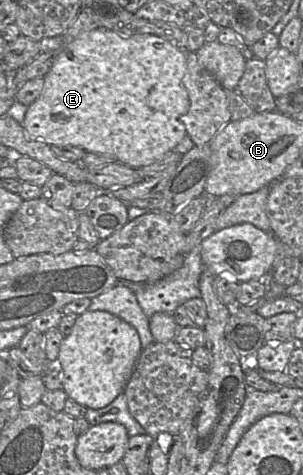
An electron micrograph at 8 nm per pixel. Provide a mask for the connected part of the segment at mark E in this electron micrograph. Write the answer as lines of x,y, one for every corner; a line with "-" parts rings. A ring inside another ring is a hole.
97,27
65,43
64,36
44,38
39,41
41,52
54,52
55,59
52,67
44,78
44,87
38,98
28,106
24,121
20,124
26,134
47,145
75,146
86,152
102,154
114,158
117,162
138,169
160,160
167,152
173,151
187,134
182,117
188,112
190,101
183,79
187,69
187,53
174,47
162,37
150,34
121,36
118,33
102,27

